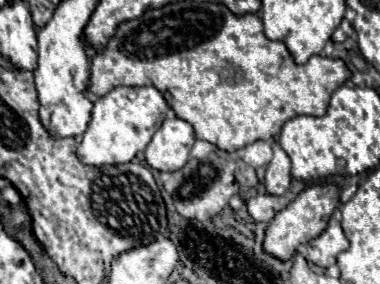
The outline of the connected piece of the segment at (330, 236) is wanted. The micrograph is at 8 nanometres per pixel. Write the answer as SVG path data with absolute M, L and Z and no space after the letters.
M330 218L328 228L318 238L310 240L306 248L308 248L310 262L314 262L316 266L328 268L336 264L336 256L348 248L348 240L342 232L340 222L336 218Z

